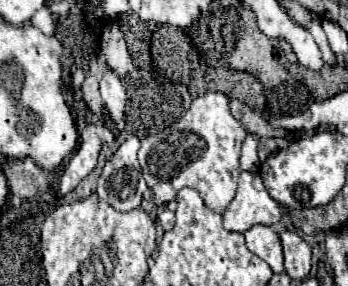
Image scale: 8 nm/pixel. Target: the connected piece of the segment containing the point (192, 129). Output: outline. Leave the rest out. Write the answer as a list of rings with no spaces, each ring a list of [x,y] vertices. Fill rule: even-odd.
[[[206,93],[202,97],[196,97],[188,113],[174,125],[170,125],[162,133],[144,137],[138,159],[144,179],[154,191],[156,205],[166,205],[176,199],[182,187],[192,187],[200,193],[210,209],[222,213],[234,197],[234,189],[238,185],[242,171],[240,147],[244,143],[244,137],[246,129],[238,119],[232,117],[228,97],[224,93]],[[186,153],[190,153],[190,157]]]

